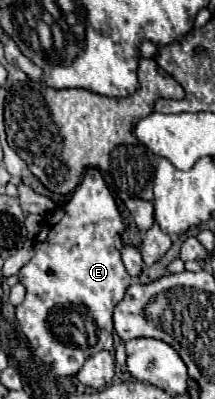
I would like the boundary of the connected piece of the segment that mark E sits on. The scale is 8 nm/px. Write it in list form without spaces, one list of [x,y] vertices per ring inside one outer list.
[[[88,169],[82,183],[72,193],[70,201],[56,209],[48,223],[42,227],[42,231],[36,237],[34,245],[34,257],[20,269],[18,277],[20,283],[26,287],[26,297],[22,305],[16,307],[16,319],[28,337],[34,353],[58,375],[70,377],[76,375],[78,369],[84,365],[86,357],[92,357],[94,353],[108,349],[112,351],[114,343],[114,325],[112,325],[112,311],[118,301],[122,301],[128,285],[132,283],[132,277],[126,273],[124,263],[120,259],[122,233],[124,233],[124,221],[118,211],[118,205],[106,187],[102,175],[98,169]]]

